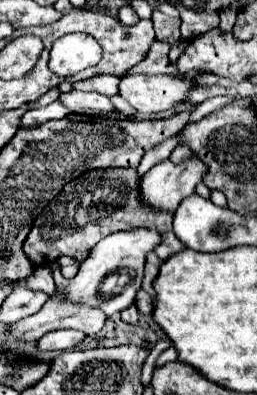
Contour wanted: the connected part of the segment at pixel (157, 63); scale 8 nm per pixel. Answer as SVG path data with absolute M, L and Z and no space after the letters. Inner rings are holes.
M154 41L154 45L150 47L146 59L138 65L132 67L132 71L128 73L176 73L176 65L168 61L168 51L170 47L162 41Z

